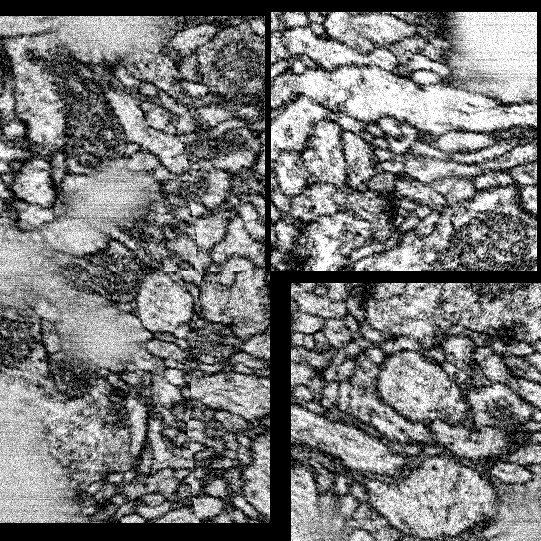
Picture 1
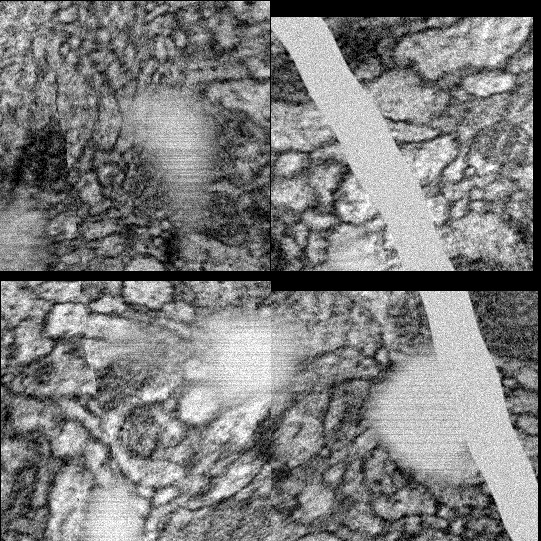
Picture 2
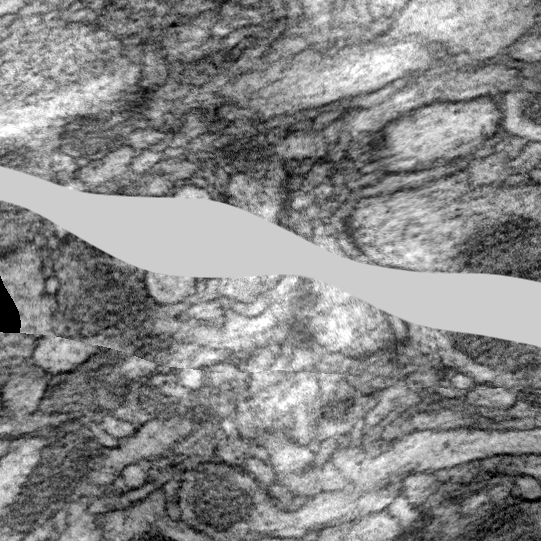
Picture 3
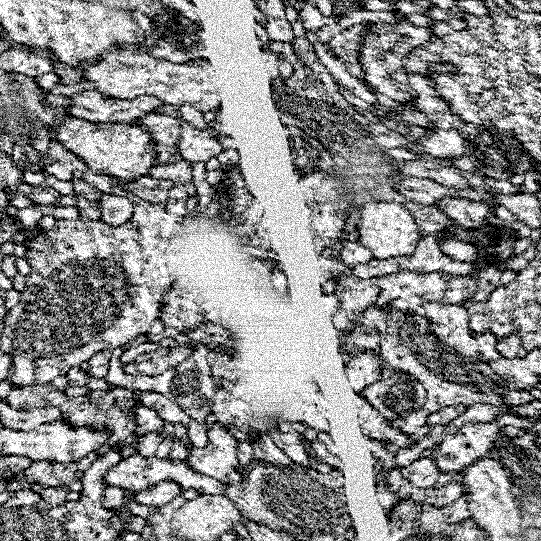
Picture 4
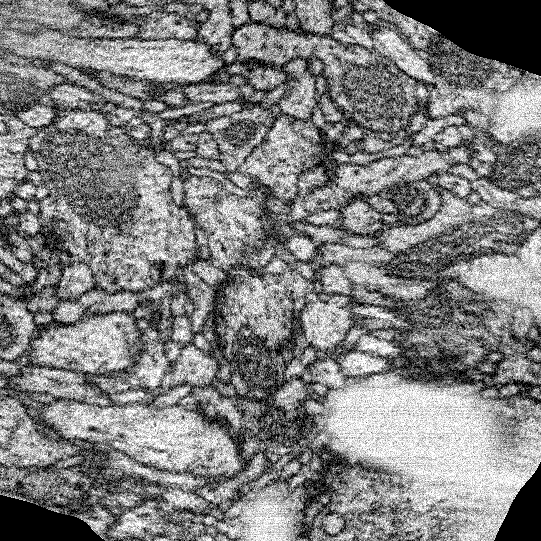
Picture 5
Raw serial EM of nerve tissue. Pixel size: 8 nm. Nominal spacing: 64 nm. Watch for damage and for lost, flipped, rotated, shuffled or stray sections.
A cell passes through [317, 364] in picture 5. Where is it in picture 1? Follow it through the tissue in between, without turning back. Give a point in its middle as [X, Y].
[166, 349]

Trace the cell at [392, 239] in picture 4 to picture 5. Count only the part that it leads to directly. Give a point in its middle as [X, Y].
[324, 322]

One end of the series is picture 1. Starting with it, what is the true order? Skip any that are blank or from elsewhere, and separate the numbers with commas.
1, 3, 5, 4, 2

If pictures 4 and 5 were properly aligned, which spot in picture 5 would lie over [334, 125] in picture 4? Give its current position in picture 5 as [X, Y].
[278, 418]

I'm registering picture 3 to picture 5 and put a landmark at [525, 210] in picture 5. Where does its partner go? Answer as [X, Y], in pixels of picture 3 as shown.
[48, 418]

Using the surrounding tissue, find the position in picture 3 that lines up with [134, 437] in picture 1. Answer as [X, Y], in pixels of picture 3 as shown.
[158, 79]

